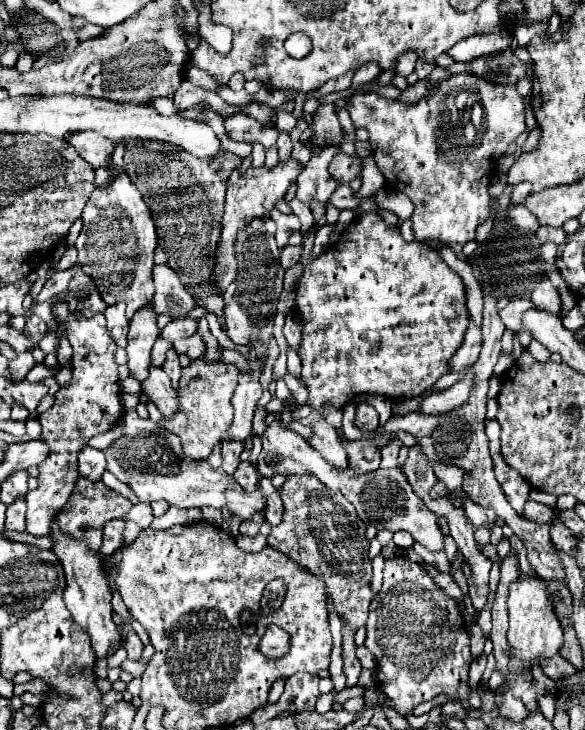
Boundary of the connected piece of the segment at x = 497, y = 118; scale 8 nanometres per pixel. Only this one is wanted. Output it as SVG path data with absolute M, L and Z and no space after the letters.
M456 73L452 75L450 79L442 81L440 85L432 87L428 93L426 93L426 99L420 99L418 103L414 105L406 105L406 103L400 103L400 101L392 101L392 99L384 99L382 95L378 93L356 93L348 99L346 103L346 109L350 113L350 119L354 123L356 129L366 129L368 135L370 135L370 145L372 145L372 155L376 159L376 165L378 169L382 171L384 179L386 179L386 185L390 189L396 189L396 191L402 191L410 197L410 201L414 203L414 215L412 215L412 231L414 231L414 237L418 241L422 239L428 239L428 237L434 237L442 243L466 243L470 239L474 239L474 231L480 223L484 223L488 219L488 205L490 205L490 195L488 195L488 185L490 185L490 179L494 179L494 169L496 169L496 163L498 159L506 153L508 145L516 141L516 137L524 131L524 101L522 97L518 95L516 87L510 87L510 85L498 85L498 83L492 83L488 79L482 79L474 73Z

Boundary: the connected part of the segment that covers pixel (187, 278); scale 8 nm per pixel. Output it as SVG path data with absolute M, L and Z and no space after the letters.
M126 139L124 145L124 169L152 211L160 247L168 255L168 265L180 275L186 289L208 313L222 315L224 301L214 291L210 273L214 269L214 253L222 229L220 217L224 209L226 179L242 159L228 151L218 151L212 157L200 159L170 143L148 139Z

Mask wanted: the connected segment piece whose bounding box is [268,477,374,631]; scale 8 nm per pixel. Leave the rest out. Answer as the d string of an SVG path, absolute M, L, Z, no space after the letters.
M292 477L280 489L284 515L282 523L272 527L268 535L268 547L284 553L306 569L310 575L318 577L326 585L326 601L332 601L334 611L340 619L346 619L352 631L366 625L368 605L374 599L370 589L372 583L372 563L368 555L370 541L366 539L366 523L356 515L354 505L346 501L340 493L330 493L314 477Z

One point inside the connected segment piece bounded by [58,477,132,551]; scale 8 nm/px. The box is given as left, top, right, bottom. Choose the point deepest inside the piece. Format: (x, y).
(91, 504)

